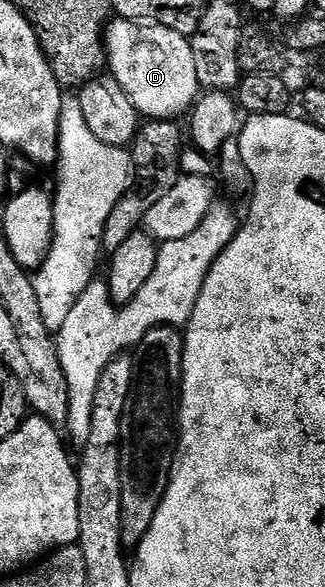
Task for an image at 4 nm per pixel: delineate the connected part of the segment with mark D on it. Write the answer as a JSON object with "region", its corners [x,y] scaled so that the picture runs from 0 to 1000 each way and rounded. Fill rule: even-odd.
{"region":[[[357,29],[323,53],[323,106],[342,131],[385,150],[385,164],[443,203],[548,203],[548,194],[572,196],[615,165],[585,63],[532,55],[532,48]]]}

